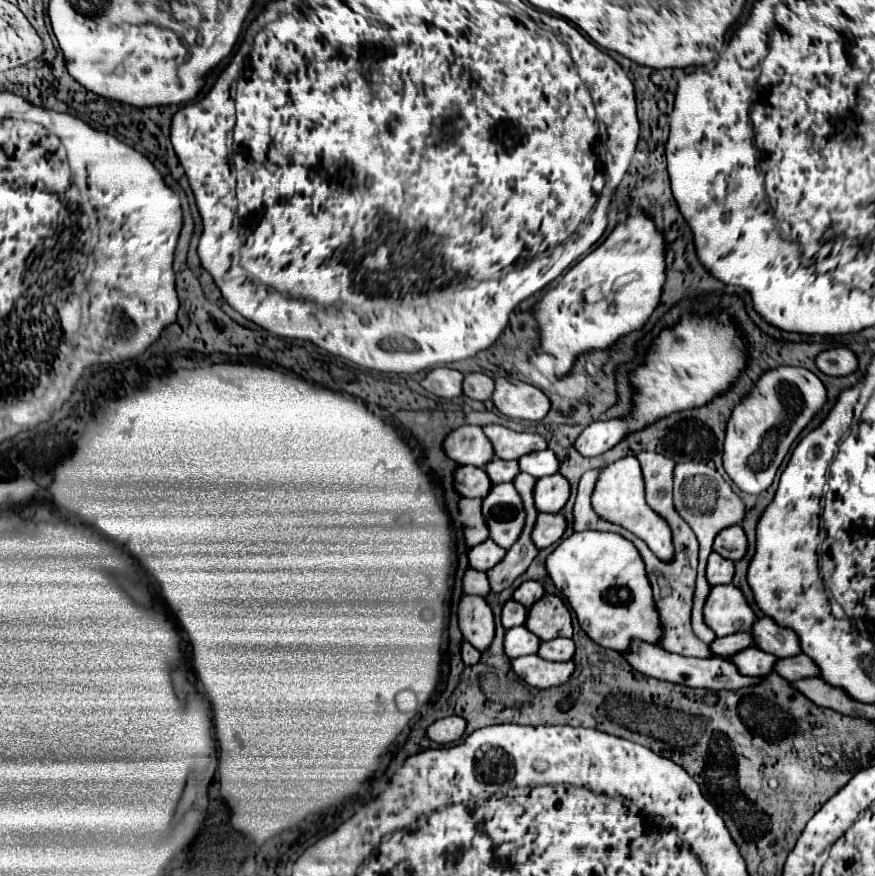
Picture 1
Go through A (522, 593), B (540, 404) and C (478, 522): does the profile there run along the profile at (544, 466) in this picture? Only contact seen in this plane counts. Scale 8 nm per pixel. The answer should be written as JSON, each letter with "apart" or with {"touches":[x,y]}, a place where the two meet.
{"A":"apart","B":"apart","C":"apart"}

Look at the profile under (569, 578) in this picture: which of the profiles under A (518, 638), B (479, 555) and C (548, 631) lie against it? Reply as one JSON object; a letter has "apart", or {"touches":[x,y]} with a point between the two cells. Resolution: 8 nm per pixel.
{"A":"apart","B":"apart","C":{"touches":[565,601]}}

